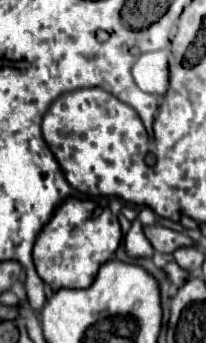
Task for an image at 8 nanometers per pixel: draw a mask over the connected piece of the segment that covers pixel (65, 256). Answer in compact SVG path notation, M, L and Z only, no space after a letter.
M69 197L53 215L53 219L43 227L35 241L33 261L39 277L53 289L85 289L97 277L99 267L113 257L121 243L119 219L109 207L101 207L95 201L81 201Z

